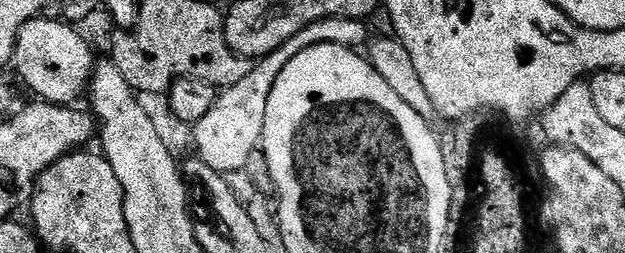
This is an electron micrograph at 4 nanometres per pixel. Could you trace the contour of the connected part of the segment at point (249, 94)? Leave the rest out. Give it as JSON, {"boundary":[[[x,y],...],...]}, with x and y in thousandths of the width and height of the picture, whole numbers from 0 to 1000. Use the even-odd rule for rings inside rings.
{"boundary":[[[522,71],[515,87],[502,87],[496,103],[490,103],[490,119],[477,119],[477,134],[470,134],[470,150],[464,150],[451,182],[445,182],[445,198],[408,241],[403,257],[403,285],[394,292],[394,308],[387,308],[387,324],[357,352],[347,375],[336,451],[330,451],[330,466],[323,466],[310,494],[310,522],[314,522],[312,613],[346,680],[389,684],[397,660],[400,609],[418,581],[422,549],[422,486],[426,482],[426,403],[432,403],[432,356],[438,356],[438,324],[445,324],[445,292],[451,292],[451,277],[458,277],[459,253],[470,245],[470,229],[477,229],[477,213],[483,213],[483,198],[496,198],[510,174],[533,174],[576,198],[590,170],[590,158],[592,111],[581,79]]]}

